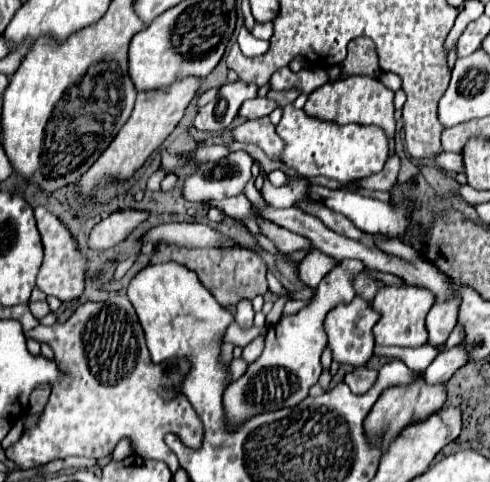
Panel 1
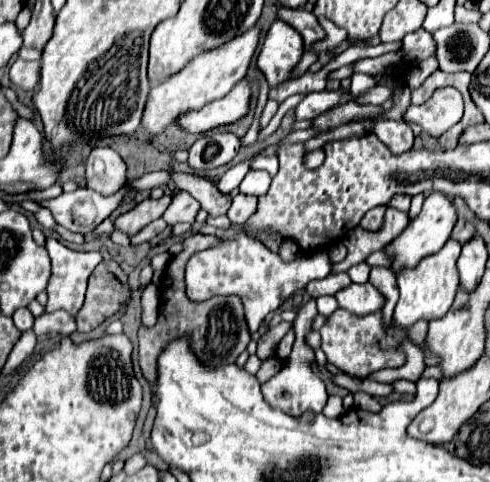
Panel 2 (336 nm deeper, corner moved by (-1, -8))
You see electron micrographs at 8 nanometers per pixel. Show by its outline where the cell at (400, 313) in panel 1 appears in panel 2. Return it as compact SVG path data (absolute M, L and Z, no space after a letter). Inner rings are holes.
M449 238L447 244L437 254L423 258L415 268L405 268L403 272L397 272L399 302L395 306L393 320L399 326L411 326L417 320L431 320L447 314L459 286L459 272L455 266L459 254L461 254L461 244Z

